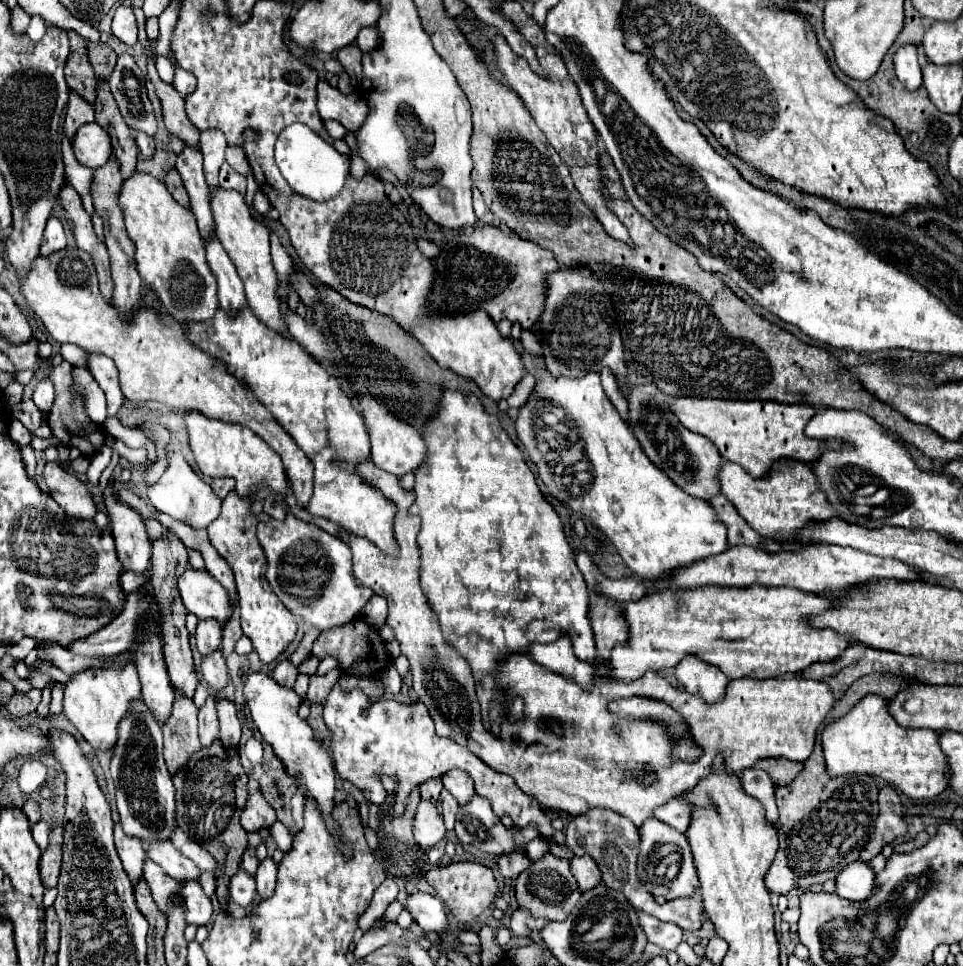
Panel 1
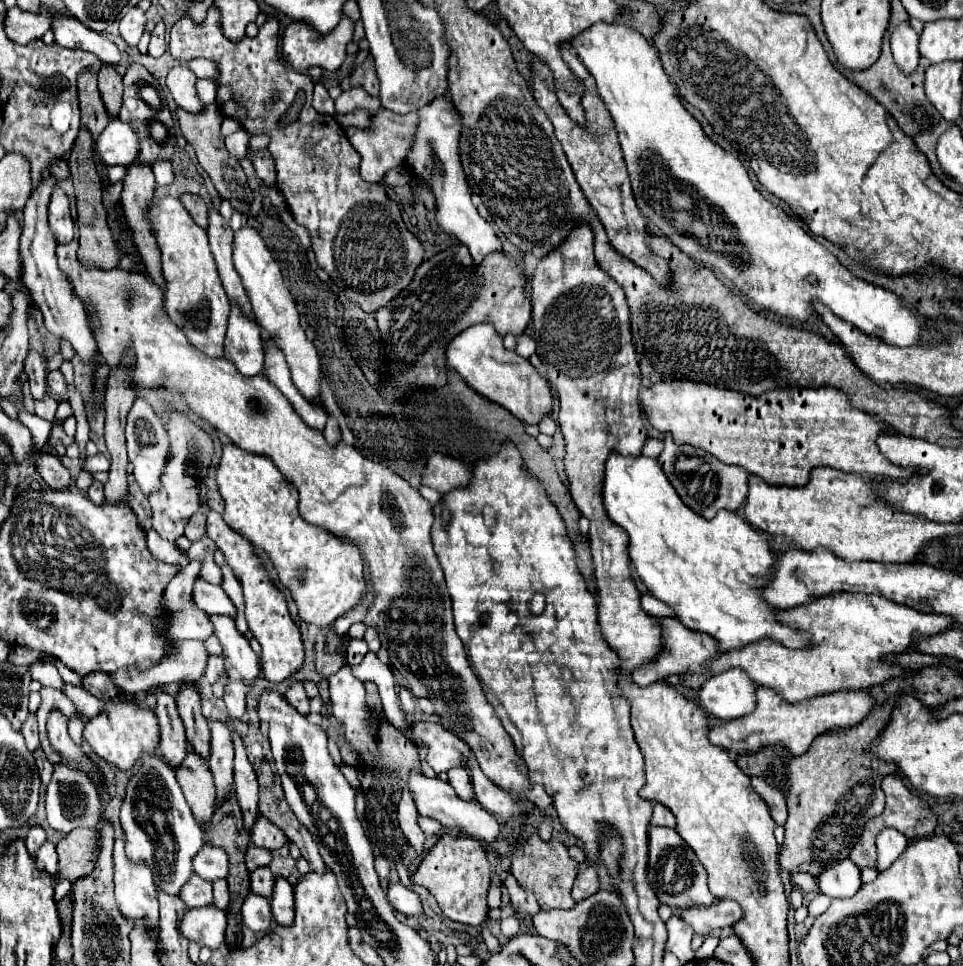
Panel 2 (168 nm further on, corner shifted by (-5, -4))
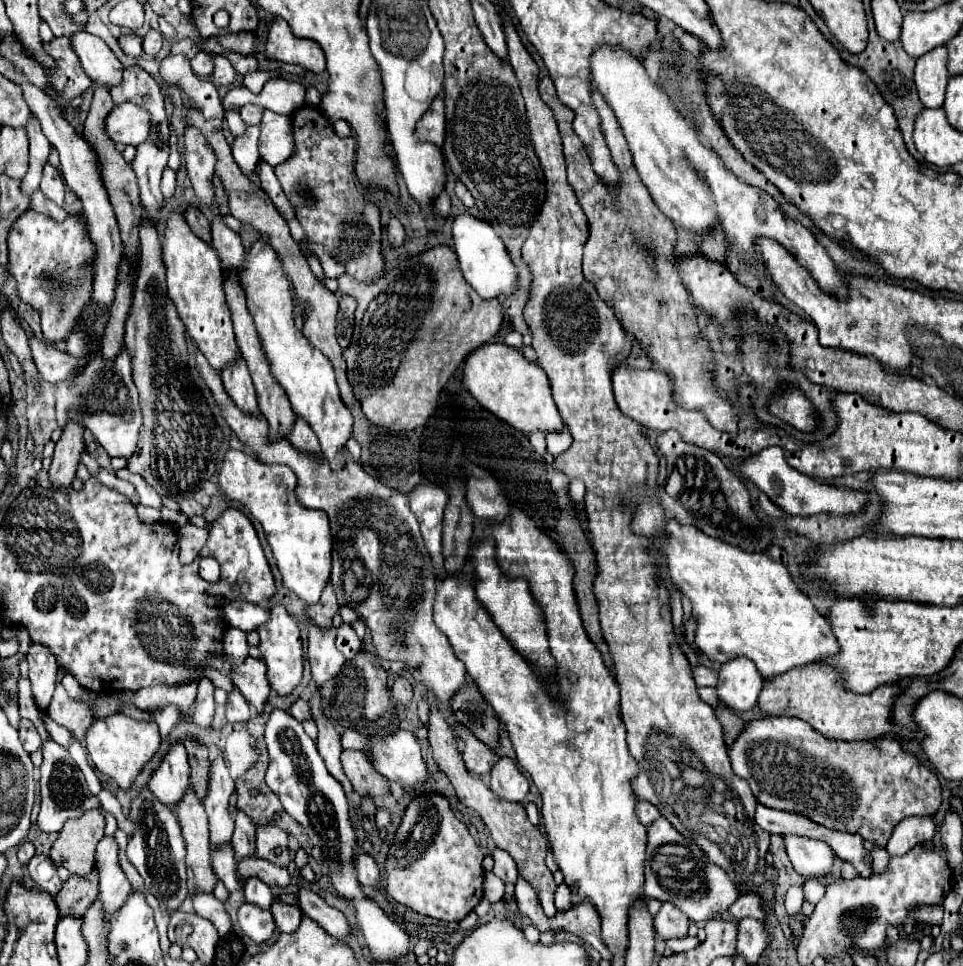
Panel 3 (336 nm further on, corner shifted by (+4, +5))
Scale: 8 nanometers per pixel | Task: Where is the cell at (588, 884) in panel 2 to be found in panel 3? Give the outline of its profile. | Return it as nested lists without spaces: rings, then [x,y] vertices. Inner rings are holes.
[[[561,884],[555,892],[555,906],[557,910],[569,910],[571,908],[571,894],[573,894],[573,888],[569,888],[567,884]]]

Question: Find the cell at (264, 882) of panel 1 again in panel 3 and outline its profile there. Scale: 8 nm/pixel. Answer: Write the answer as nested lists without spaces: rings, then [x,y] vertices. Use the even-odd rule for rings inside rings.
[[[273,902],[271,906],[271,914],[275,918],[275,924],[279,928],[279,932],[295,932],[301,924],[301,918],[303,918],[303,912],[297,904],[281,904],[281,902]]]

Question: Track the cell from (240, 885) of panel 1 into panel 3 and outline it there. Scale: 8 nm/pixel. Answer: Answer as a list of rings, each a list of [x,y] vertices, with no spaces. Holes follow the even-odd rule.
[[[243,904],[239,908],[237,922],[241,930],[255,942],[267,942],[275,932],[275,920],[269,910],[257,910],[253,904]]]

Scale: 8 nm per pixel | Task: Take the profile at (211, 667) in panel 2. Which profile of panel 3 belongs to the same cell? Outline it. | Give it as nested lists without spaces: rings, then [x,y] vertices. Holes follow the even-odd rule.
[[[203,678],[199,682],[197,700],[195,700],[195,712],[193,712],[193,722],[199,728],[211,728],[211,720],[213,720],[213,712],[215,712],[213,692],[215,692],[213,682],[209,678]]]

